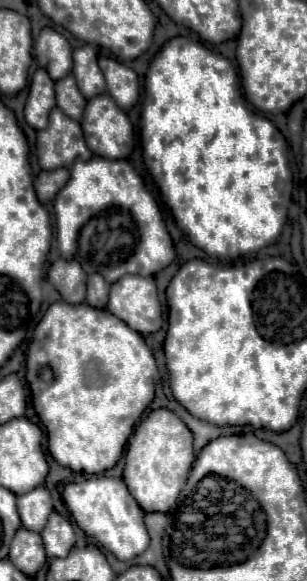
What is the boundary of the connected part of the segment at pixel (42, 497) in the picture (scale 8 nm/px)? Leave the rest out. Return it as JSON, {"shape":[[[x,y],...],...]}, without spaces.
{"shape":[[[36,487],[30,493],[18,495],[18,513],[22,519],[22,525],[30,531],[40,533],[54,511],[52,497],[46,487]]]}

